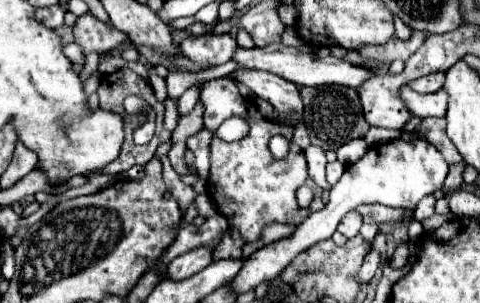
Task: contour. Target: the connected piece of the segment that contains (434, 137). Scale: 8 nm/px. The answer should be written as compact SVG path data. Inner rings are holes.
M425 118L423 124L417 128L419 134L425 136L427 142L431 142L449 164L461 162L459 152L455 152L455 146L451 144L451 140L445 134L445 118Z

